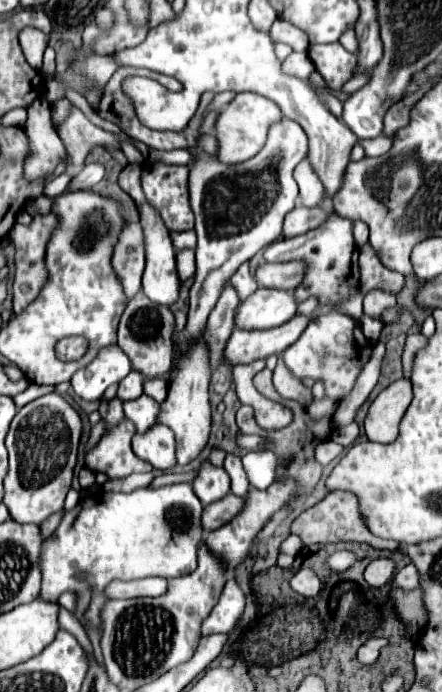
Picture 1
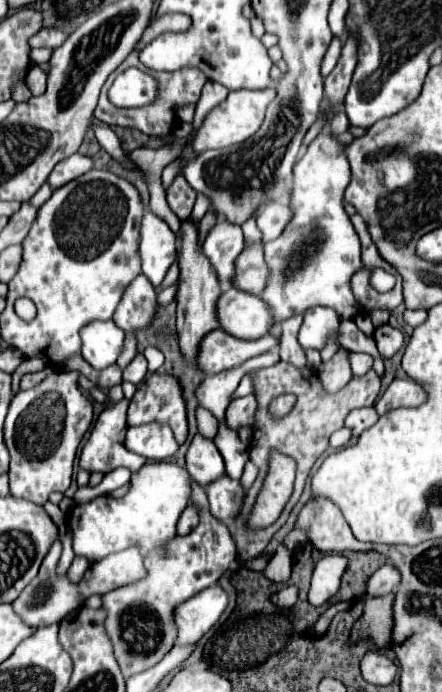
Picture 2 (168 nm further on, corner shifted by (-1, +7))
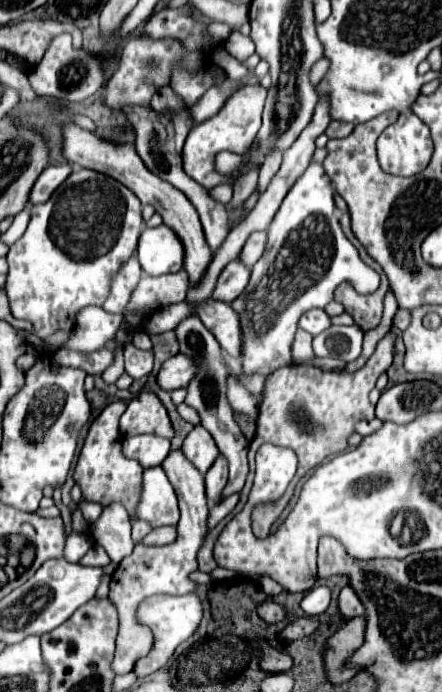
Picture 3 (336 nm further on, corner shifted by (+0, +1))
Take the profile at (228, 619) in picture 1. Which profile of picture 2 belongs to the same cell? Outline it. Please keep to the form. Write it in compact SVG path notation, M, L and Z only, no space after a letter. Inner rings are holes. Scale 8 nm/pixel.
M209 586L175 608L177 646L195 644L227 608L227 594L219 586Z

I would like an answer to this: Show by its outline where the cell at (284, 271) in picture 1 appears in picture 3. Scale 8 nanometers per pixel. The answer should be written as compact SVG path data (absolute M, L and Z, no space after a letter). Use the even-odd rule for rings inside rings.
M236 258L220 272L220 278L212 296L216 300L232 302L246 290L248 282L250 282L250 268L240 258Z

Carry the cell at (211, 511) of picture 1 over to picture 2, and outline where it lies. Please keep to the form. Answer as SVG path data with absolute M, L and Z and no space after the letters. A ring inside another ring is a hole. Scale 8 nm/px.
M187 506L187 510L183 510L181 518L179 518L179 526L177 526L177 534L185 536L189 534L195 526L199 524L199 516L197 516L197 508L195 506Z

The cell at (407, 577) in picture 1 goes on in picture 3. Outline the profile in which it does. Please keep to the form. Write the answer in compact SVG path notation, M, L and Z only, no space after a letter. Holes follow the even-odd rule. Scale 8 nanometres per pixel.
M346 586L342 588L340 592L340 598L338 598L338 606L340 606L340 612L344 614L346 620L354 618L354 616L362 616L364 614L364 604L360 604L360 598L358 594L354 594L356 590L352 586Z

